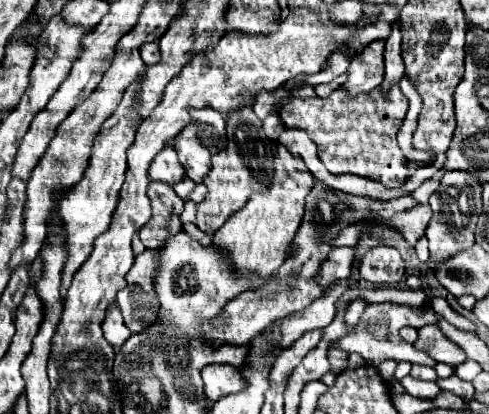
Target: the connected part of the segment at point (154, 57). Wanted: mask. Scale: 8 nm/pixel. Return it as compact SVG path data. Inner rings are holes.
M145 43L143 45L143 49L141 49L141 55L143 55L143 61L147 63L147 65L153 65L153 63L157 63L161 57L159 57L159 47L157 47L157 43Z

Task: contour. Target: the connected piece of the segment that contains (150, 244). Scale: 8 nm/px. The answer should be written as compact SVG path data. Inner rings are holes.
M149 183L147 195L151 199L153 217L141 227L139 235L147 249L163 245L163 241L181 231L179 215L183 211L183 201L175 195L175 191L165 183Z

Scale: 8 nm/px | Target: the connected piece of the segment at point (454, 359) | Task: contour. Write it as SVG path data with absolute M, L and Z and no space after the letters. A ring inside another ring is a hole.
M427 325L427 327L423 327L423 331L419 331L419 337L413 343L413 347L429 353L429 357L433 357L435 361L443 361L443 363L451 365L453 369L467 359L463 349L455 347L455 343L447 341L447 337L439 335L439 331L433 325Z

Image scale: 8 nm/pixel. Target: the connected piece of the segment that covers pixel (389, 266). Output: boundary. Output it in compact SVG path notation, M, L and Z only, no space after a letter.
M387 245L369 249L356 264L361 277L375 285L397 285L405 277L405 263L399 251Z

